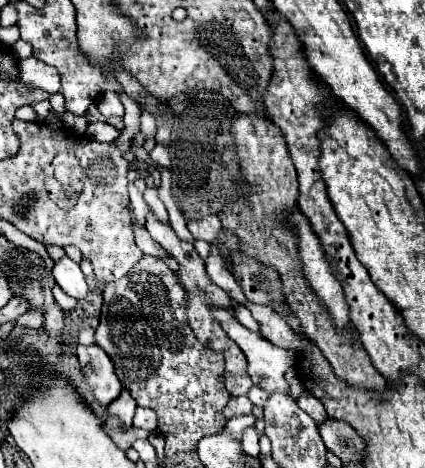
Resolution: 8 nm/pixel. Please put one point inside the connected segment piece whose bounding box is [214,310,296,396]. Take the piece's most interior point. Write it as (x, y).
(267, 364)

